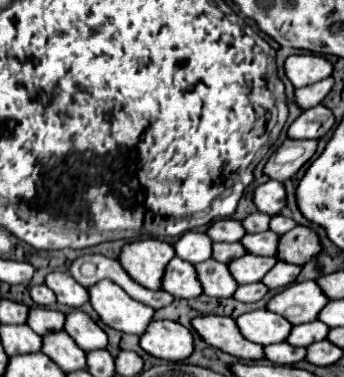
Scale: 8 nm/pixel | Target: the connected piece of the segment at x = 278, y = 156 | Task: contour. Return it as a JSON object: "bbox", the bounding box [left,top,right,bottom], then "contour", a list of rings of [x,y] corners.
{"bbox":[264,139,318,181],"contour":[[[286,139],[276,149],[276,153],[268,159],[264,173],[268,173],[270,179],[276,179],[276,181],[290,179],[316,153],[316,147],[318,147],[316,139],[306,139],[306,141]]]}

